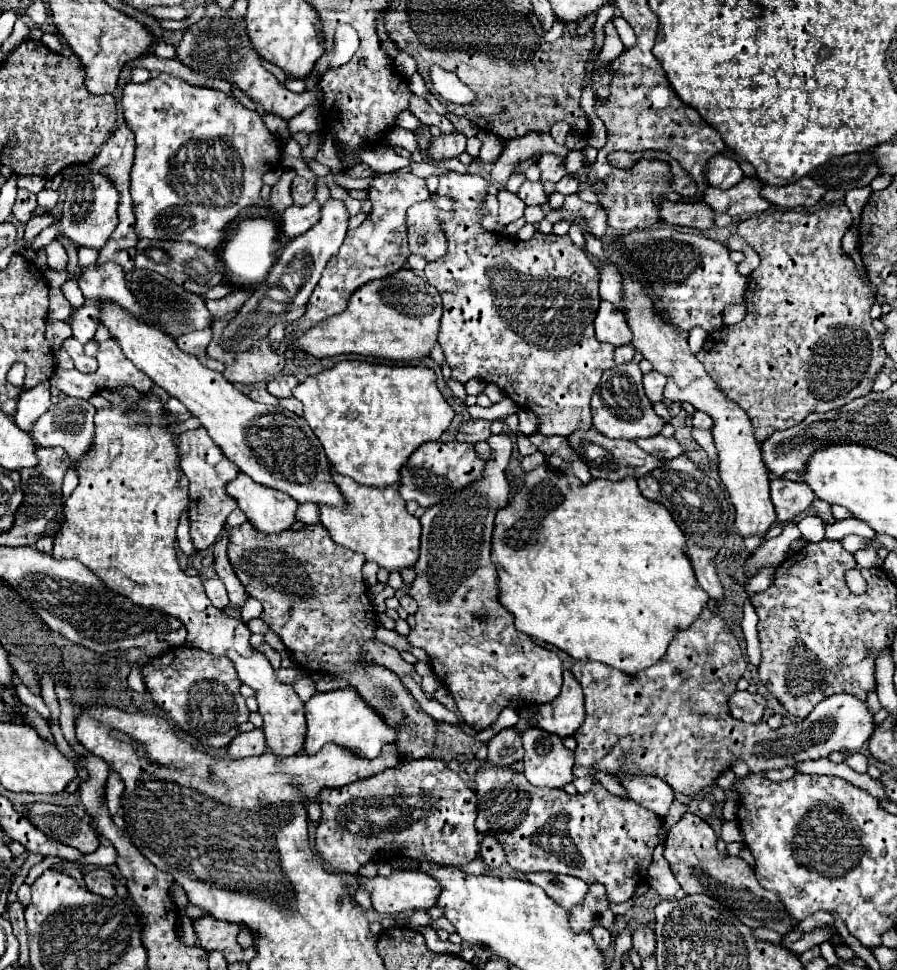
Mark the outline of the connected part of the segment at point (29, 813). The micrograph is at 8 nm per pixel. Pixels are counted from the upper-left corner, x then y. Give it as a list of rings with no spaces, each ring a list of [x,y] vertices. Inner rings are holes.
[[[33,804],[25,808],[27,820],[43,830],[49,838],[77,848],[83,854],[91,854],[99,848],[97,834],[89,828],[87,822],[77,818],[69,808],[55,804]]]

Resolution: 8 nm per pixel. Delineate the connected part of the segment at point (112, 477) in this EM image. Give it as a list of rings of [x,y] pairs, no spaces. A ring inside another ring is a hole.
[[[141,394],[137,404],[115,404],[99,408],[95,412],[95,442],[91,450],[79,462],[79,486],[65,502],[65,524],[55,534],[55,558],[75,558],[83,562],[91,572],[95,572],[113,592],[131,598],[135,604],[141,604],[149,610],[163,610],[169,616],[179,618],[187,632],[191,634],[191,642],[195,648],[201,648],[209,654],[221,656],[225,654],[239,674],[239,680],[251,686],[257,692],[259,714],[263,716],[263,730],[267,736],[267,748],[277,756],[293,756],[303,750],[305,742],[305,710],[303,700],[295,694],[293,686],[285,686],[277,682],[269,660],[255,652],[249,644],[251,630],[245,622],[225,616],[225,612],[217,610],[209,598],[205,596],[205,588],[201,578],[187,576],[175,556],[175,528],[179,524],[181,512],[187,510],[187,476],[179,468],[177,456],[177,436],[171,430],[171,424],[184,422],[192,417],[190,412],[184,415],[171,414],[165,410],[159,398],[153,394]]]

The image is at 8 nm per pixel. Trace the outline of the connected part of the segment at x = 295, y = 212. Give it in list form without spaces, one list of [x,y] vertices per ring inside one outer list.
[[[311,202],[307,206],[293,204],[283,212],[283,232],[287,238],[297,238],[311,230],[321,218],[321,206],[319,202]]]

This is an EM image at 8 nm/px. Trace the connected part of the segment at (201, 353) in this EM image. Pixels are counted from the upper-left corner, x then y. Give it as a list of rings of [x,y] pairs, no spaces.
[[[207,328],[207,330],[203,330],[203,332],[189,332],[189,334],[181,334],[179,338],[175,338],[175,342],[177,342],[177,346],[183,350],[183,352],[189,352],[189,354],[193,354],[193,356],[197,356],[197,358],[205,358],[207,354],[205,354],[205,350],[207,350],[207,346],[209,346],[209,342],[211,342],[211,330]]]

